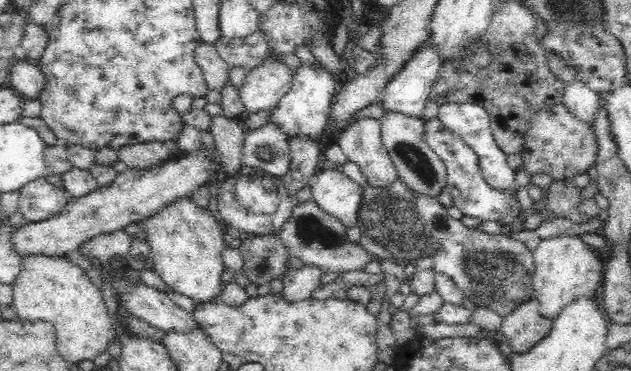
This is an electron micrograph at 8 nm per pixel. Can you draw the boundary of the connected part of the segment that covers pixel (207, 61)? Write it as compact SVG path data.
M202 43L196 47L194 58L202 68L207 86L212 91L222 93L222 89L229 83L229 65L220 57L215 45Z

